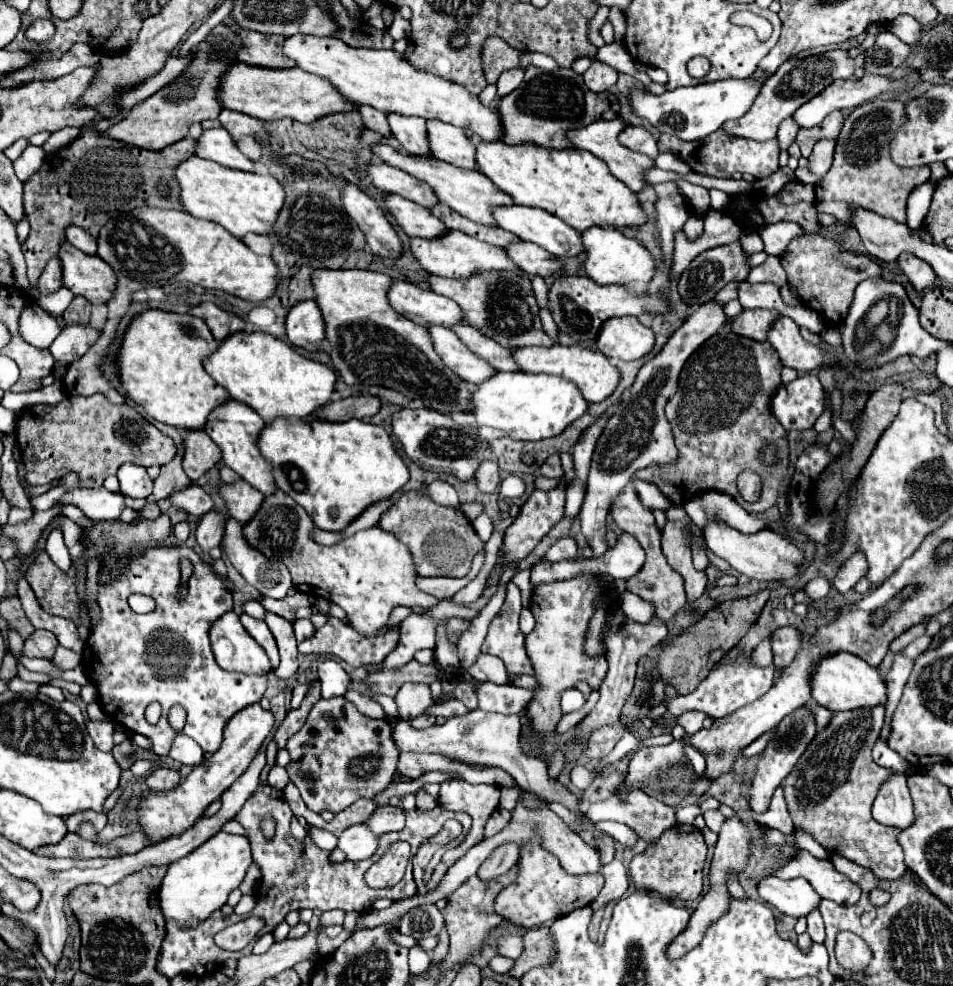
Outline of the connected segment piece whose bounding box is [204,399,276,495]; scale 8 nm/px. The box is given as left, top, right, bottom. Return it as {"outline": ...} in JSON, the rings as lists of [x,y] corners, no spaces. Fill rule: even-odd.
{"outline":[[[226,401],[224,405],[216,407],[210,413],[210,419],[206,423],[206,435],[222,449],[222,463],[234,469],[238,475],[242,475],[244,481],[248,481],[254,489],[258,489],[264,495],[272,495],[276,491],[276,481],[272,475],[272,465],[262,457],[256,441],[260,437],[260,431],[264,429],[264,421],[254,409],[250,409],[244,403],[238,401]]]}

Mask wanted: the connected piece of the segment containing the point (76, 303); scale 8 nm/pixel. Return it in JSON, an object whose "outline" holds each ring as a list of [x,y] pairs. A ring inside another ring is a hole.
{"outline":[[[74,297],[70,307],[64,311],[64,321],[66,323],[82,323],[86,325],[90,321],[90,309],[92,305],[84,297]]]}

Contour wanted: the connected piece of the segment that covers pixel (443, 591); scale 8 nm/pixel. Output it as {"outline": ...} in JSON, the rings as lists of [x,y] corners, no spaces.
{"outline":[[[482,555],[476,557],[474,569],[468,573],[466,579],[444,579],[444,577],[442,577],[442,579],[440,579],[440,577],[424,579],[424,577],[418,577],[418,587],[420,587],[422,591],[434,595],[436,599],[450,599],[450,597],[454,597],[462,587],[466,587],[466,585],[478,575],[482,563],[484,563],[484,557],[482,557]]]}

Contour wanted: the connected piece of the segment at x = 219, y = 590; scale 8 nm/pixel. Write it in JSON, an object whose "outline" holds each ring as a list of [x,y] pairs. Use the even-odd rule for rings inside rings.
{"outline":[[[168,545],[148,547],[148,549],[140,551],[136,557],[132,557],[124,565],[124,571],[116,579],[98,585],[96,603],[100,609],[100,617],[98,617],[98,623],[92,625],[90,637],[86,639],[86,647],[82,653],[82,665],[84,665],[90,681],[94,683],[94,687],[98,691],[98,703],[104,709],[106,717],[112,723],[118,723],[124,729],[130,729],[132,733],[140,733],[140,735],[148,737],[152,741],[152,753],[156,753],[160,757],[168,755],[170,745],[176,737],[176,731],[168,723],[168,709],[174,703],[182,703],[182,707],[188,713],[184,733],[188,737],[192,737],[202,747],[204,753],[214,753],[218,749],[218,745],[222,743],[222,731],[224,731],[226,721],[234,713],[238,713],[240,709],[260,701],[264,691],[266,691],[268,675],[250,677],[244,673],[230,673],[230,671],[220,669],[218,663],[214,661],[214,655],[210,649],[210,637],[208,637],[206,597],[232,597],[232,593],[228,591],[224,581],[190,547],[168,547]],[[184,555],[190,557],[190,561],[194,565],[194,575],[188,581],[186,599],[178,599],[178,593],[180,593],[180,557],[184,557]],[[132,593],[150,595],[156,601],[156,609],[148,615],[136,615],[128,607],[128,597]],[[156,669],[158,669],[158,673],[162,673],[162,677],[180,677],[180,679],[160,679],[156,675]],[[150,703],[162,705],[162,717],[160,717],[158,725],[154,725],[154,727],[146,725],[146,719],[144,719],[144,711]]]}

